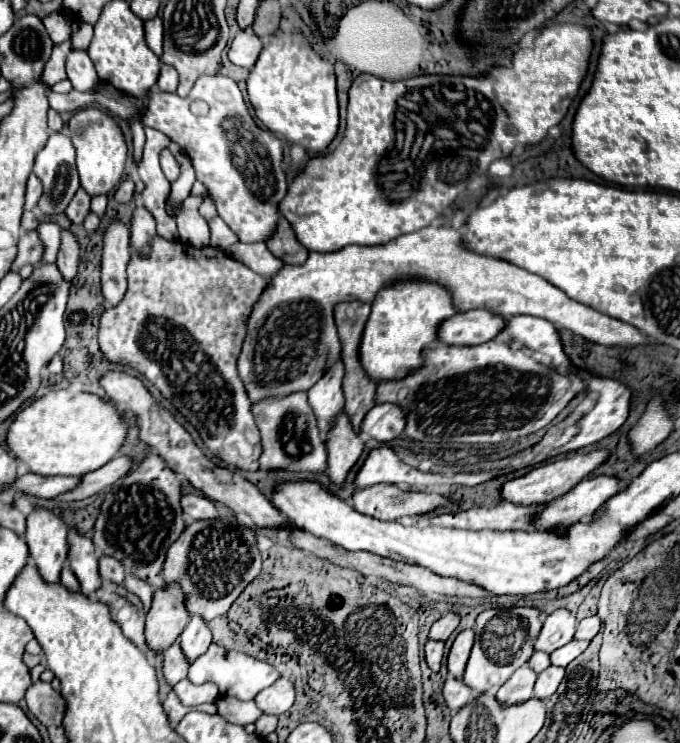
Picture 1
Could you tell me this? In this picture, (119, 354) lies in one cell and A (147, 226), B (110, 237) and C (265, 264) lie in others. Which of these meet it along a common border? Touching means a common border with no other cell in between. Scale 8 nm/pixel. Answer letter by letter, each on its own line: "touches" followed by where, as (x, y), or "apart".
A: touches (148, 247)
B: touches (126, 280)
C: touches (248, 267)

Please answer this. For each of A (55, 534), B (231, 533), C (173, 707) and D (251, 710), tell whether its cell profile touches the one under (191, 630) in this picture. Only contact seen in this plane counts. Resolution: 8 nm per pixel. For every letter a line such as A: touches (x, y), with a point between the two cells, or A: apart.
A: apart
B: touches (200, 617)
C: apart
D: apart

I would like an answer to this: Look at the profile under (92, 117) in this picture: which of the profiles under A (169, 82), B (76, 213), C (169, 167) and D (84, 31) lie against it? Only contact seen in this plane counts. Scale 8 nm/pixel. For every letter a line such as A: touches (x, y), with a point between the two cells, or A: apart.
A: apart
B: touches (86, 191)
C: apart
D: apart

